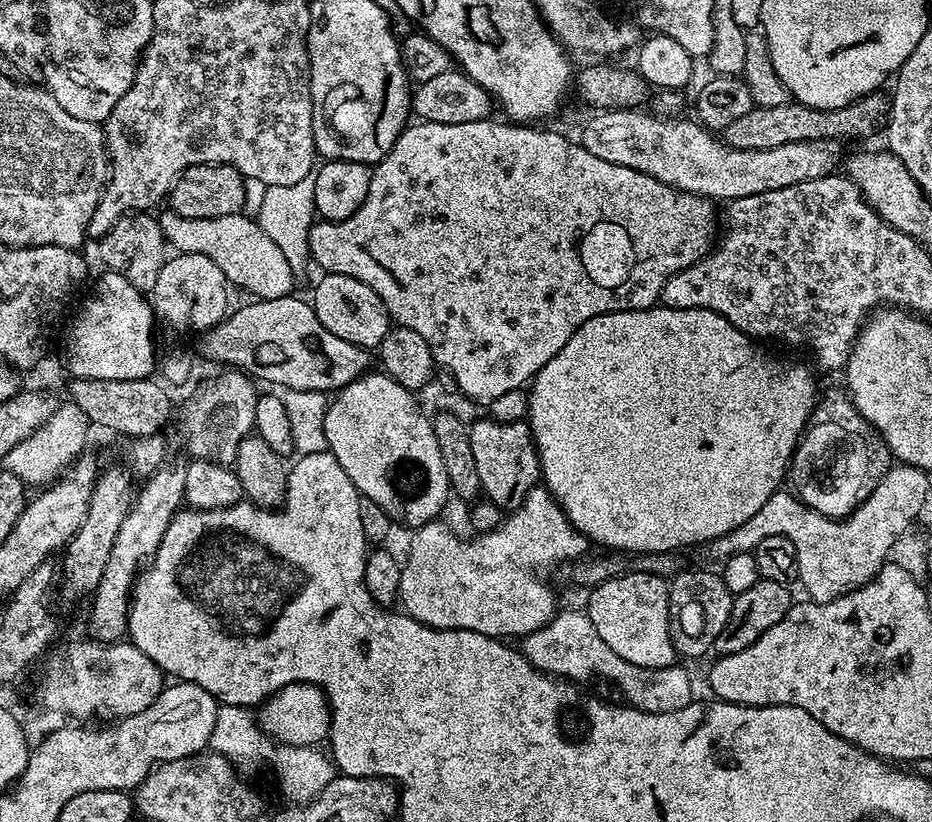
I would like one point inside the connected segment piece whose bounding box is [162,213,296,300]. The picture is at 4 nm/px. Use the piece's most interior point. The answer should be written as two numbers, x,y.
249,259

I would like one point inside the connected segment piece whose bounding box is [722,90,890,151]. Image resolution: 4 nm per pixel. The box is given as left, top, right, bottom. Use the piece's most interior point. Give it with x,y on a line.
764,127

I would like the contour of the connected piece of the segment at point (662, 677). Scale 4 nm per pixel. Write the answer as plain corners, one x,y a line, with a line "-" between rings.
557,611
556,617
543,628
538,628
523,637
522,651
524,656
539,672
554,676
564,682
572,680
588,680
597,676
600,680
609,680
631,707
650,714
674,714
688,704
693,703
692,680
688,672
681,666
670,668
647,668
634,666
634,662
626,662
619,654
614,654
606,641
594,630
594,622
590,622
587,611

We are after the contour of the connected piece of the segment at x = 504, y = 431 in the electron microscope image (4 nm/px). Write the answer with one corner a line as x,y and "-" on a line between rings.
485,418
469,427
470,447
474,453
474,463
478,469
478,482
487,503
498,506
511,514
520,508
532,488
541,483
540,456
532,441
532,431
527,423
502,424

